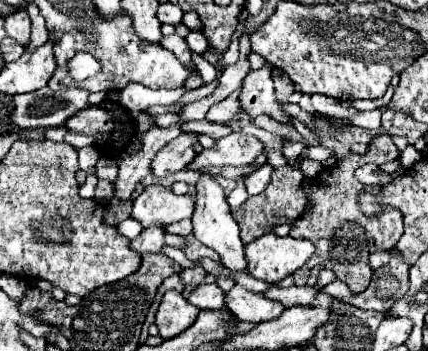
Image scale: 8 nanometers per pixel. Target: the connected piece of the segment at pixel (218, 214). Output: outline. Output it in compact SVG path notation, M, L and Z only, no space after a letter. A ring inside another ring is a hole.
M200 175L200 183L196 185L196 189L198 189L198 201L196 201L196 211L192 215L192 223L194 223L192 235L200 243L204 243L206 247L214 249L220 255L222 265L230 273L248 271L248 267L246 267L248 263L246 263L246 255L244 255L244 243L240 241L240 235L238 235L238 223L230 215L230 207L226 203L226 197L222 193L222 187L214 181L214 177Z

